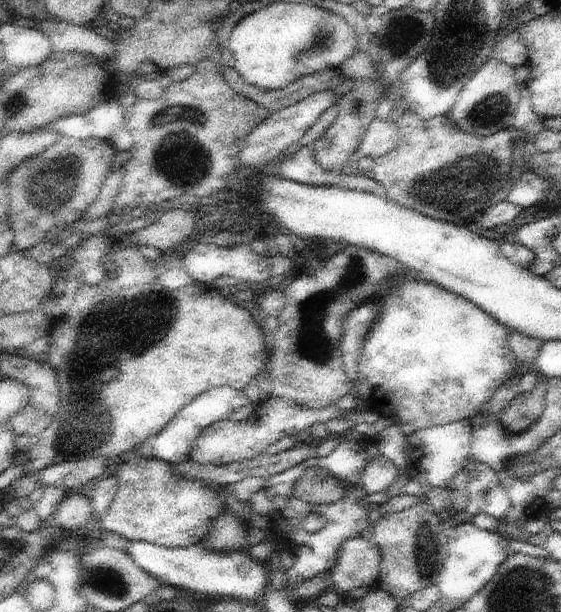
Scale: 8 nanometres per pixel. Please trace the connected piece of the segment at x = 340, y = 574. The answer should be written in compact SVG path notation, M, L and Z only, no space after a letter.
M357 536L348 539L339 548L336 564L331 569L332 589L345 596L358 587L376 586L381 554L375 541Z

